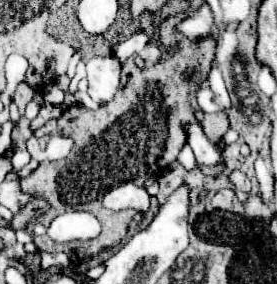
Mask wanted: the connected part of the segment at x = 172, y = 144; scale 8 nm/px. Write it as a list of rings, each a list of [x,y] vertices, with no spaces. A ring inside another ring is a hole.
[[[176,19],[164,23],[162,37],[172,39],[174,53],[164,55],[154,67],[148,67],[148,53],[128,57],[126,63],[122,65],[122,73],[126,79],[122,81],[122,87],[118,89],[116,97],[110,103],[102,105],[96,111],[72,105],[60,115],[58,129],[62,129],[62,133],[70,133],[76,139],[74,151],[62,161],[42,161],[28,177],[20,179],[22,191],[30,191],[36,199],[44,199],[50,205],[46,213],[36,215],[26,227],[26,233],[32,235],[32,241],[40,251],[48,253],[64,251],[70,257],[70,263],[78,265],[108,247],[116,247],[124,239],[136,211],[132,209],[110,211],[102,205],[104,195],[126,181],[132,181],[134,185],[144,185],[146,177],[148,179],[158,177],[166,167],[170,167],[176,161],[180,149],[188,141],[188,131],[184,129],[184,125],[198,123],[210,143],[218,143],[224,131],[230,127],[224,111],[204,113],[202,121],[198,121],[194,115],[196,111],[200,111],[196,95],[214,65],[216,35],[210,33],[208,37],[204,37],[204,41],[200,41],[200,45],[192,45],[188,37],[174,31],[176,29],[174,23]],[[192,65],[196,65],[200,73],[196,73],[196,81],[184,81],[184,69],[192,69]],[[70,209],[88,211],[96,215],[96,219],[102,223],[100,237],[92,241],[54,243],[44,235],[34,233],[36,223],[52,221],[56,215]]]

